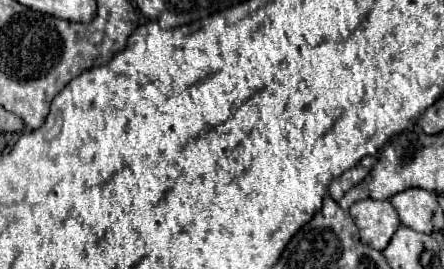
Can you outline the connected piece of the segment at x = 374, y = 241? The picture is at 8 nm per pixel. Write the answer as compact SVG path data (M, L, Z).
M359 200L349 208L349 214L361 232L361 242L375 250L385 250L391 236L401 226L397 210L389 200Z

